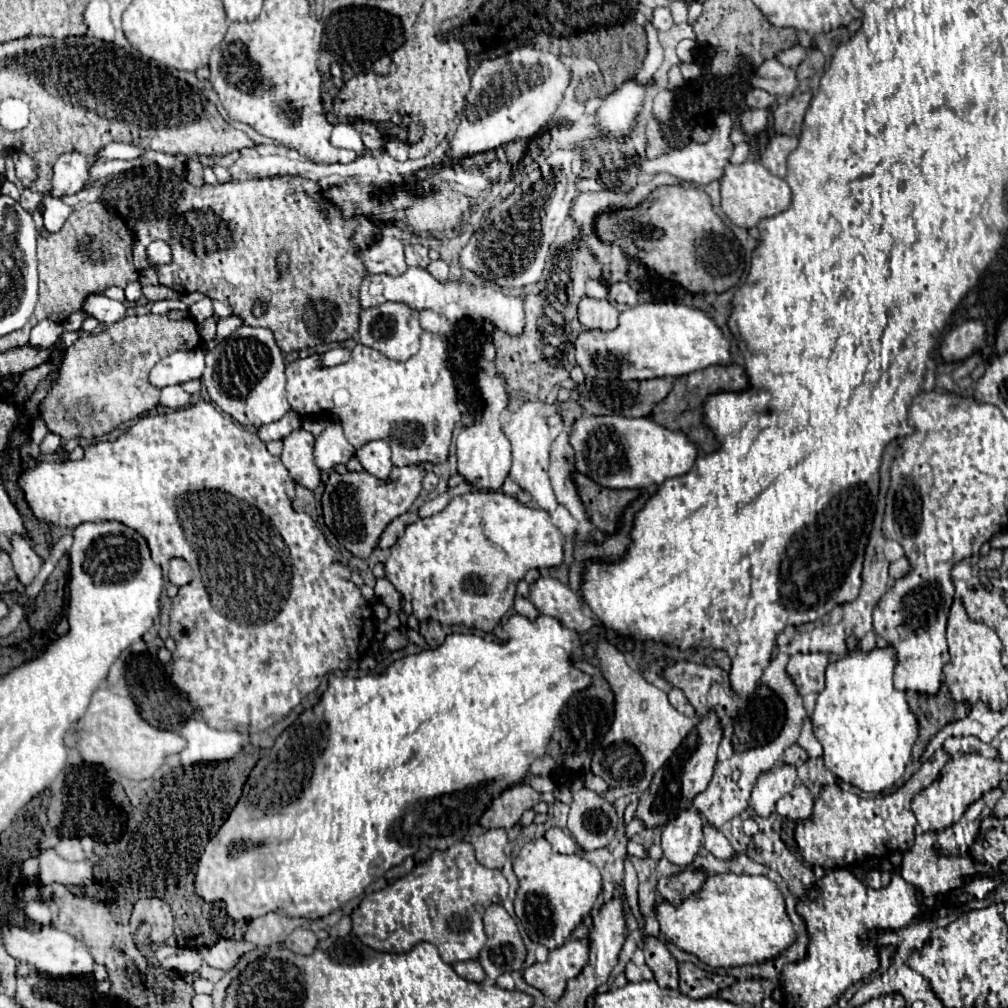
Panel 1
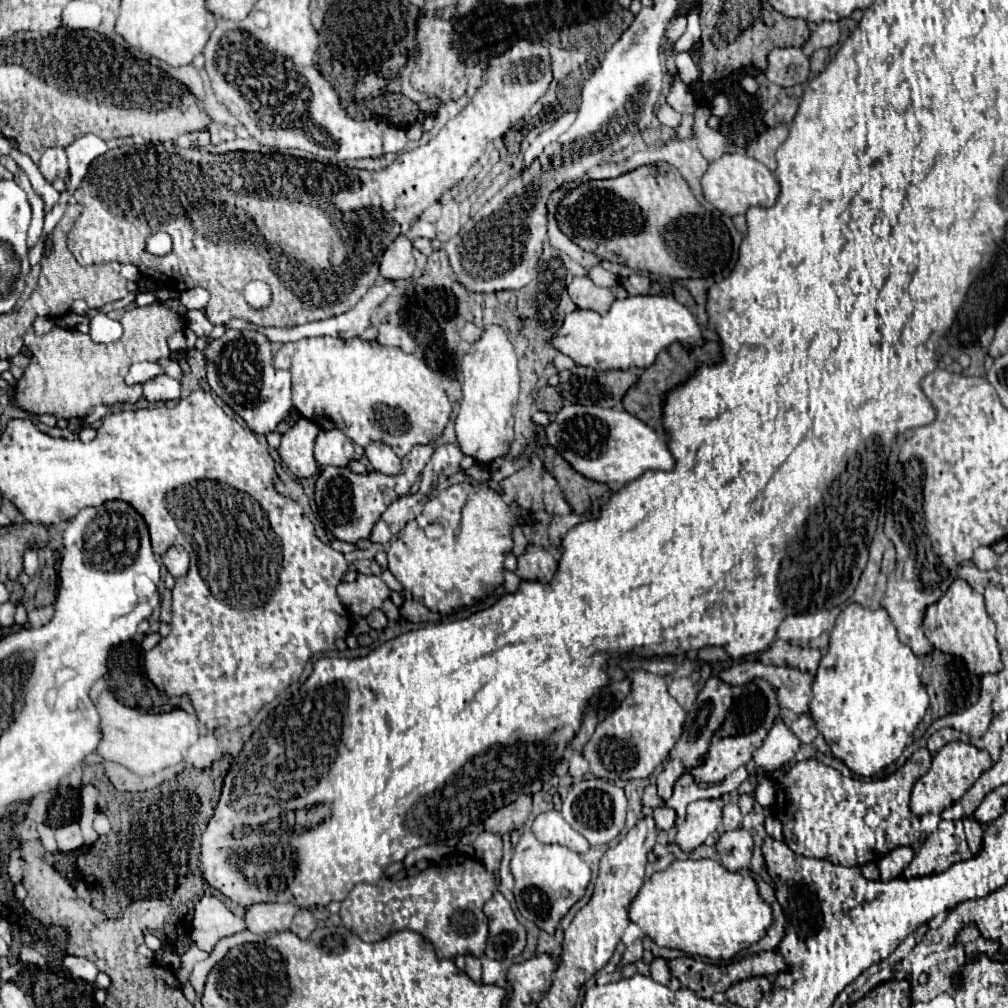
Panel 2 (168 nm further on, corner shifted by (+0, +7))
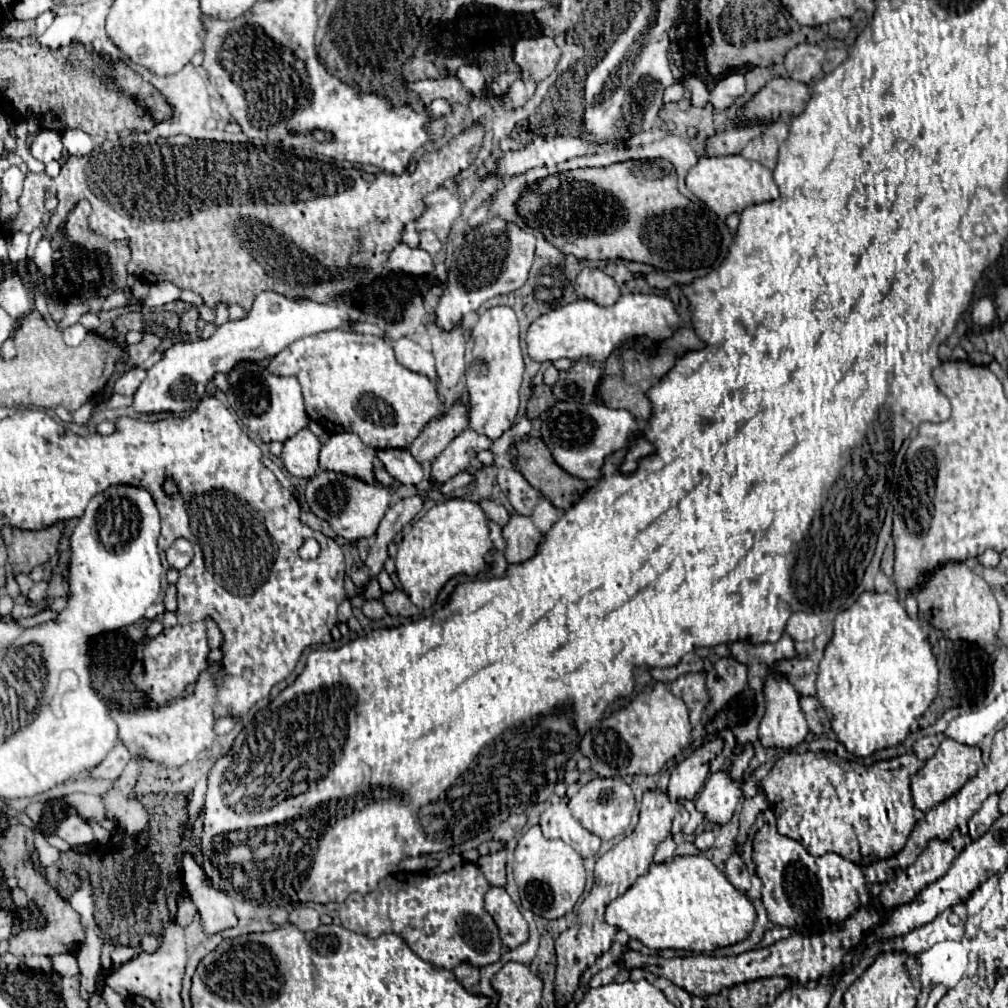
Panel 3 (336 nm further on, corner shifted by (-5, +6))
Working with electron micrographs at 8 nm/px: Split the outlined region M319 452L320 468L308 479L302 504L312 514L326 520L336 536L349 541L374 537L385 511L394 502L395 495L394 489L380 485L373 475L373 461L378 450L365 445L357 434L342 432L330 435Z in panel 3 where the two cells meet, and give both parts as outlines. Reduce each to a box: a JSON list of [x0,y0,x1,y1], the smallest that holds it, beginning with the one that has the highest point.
[[319,432,378,485],[302,470,394,541]]

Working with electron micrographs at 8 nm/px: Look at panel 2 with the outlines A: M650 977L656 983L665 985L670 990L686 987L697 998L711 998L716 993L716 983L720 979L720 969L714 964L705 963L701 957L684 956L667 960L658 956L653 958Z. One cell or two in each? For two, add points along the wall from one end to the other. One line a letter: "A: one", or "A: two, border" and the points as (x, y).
A: two, border (669, 960), (667, 962), (669, 971), (681, 985)

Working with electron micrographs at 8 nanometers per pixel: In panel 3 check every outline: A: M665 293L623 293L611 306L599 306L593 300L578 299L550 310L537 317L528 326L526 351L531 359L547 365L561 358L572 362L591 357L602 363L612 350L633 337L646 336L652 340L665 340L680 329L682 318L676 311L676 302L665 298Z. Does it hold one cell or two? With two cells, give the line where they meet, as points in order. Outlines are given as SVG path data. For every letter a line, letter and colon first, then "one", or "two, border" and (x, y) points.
A: one

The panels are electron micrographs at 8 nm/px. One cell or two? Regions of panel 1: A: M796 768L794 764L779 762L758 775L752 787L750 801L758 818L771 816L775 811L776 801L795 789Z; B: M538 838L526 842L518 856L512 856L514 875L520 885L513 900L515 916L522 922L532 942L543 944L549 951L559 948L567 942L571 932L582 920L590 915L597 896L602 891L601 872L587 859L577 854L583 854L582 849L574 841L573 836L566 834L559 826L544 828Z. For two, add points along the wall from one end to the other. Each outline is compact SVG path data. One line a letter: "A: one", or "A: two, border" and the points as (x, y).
A: one
B: two, border (542, 835), (555, 851), (576, 854)

